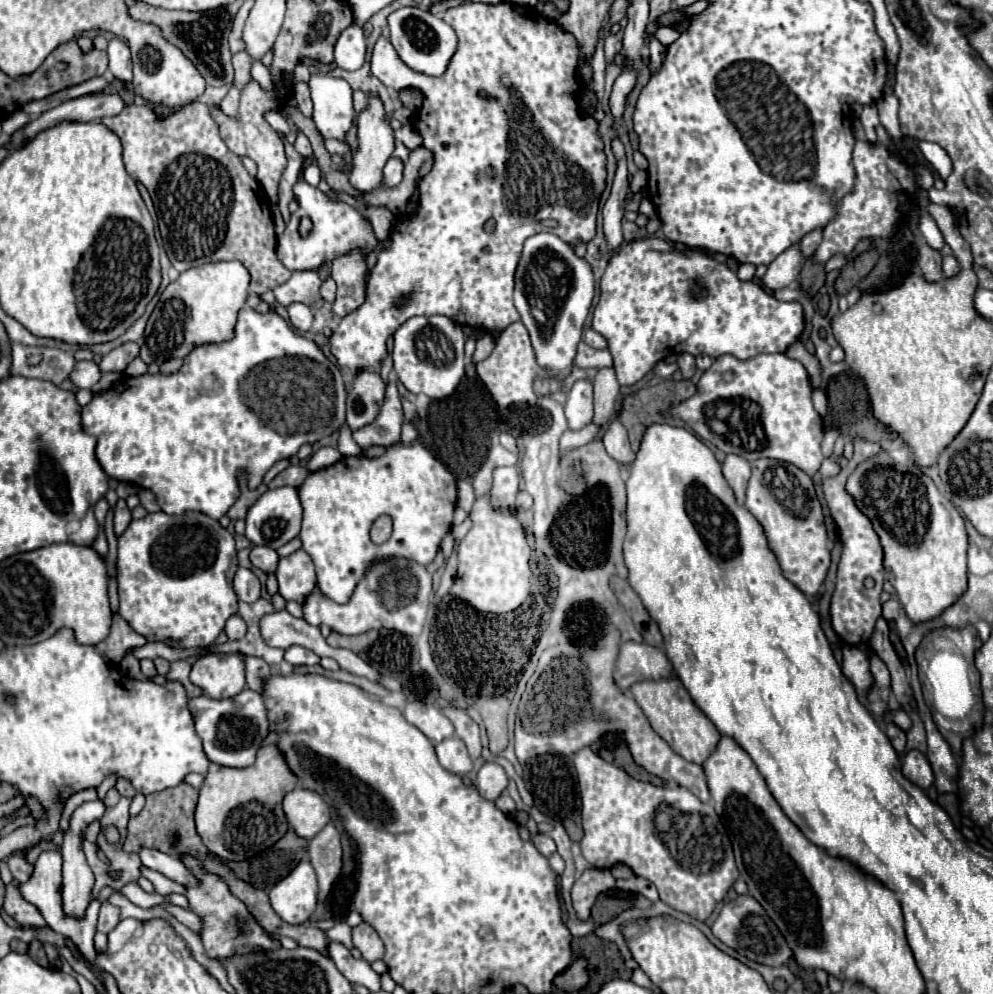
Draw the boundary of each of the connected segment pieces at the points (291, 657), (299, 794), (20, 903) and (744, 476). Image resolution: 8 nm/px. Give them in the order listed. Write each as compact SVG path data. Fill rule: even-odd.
M290 647L290 649L286 649L284 659L290 665L316 665L320 661L318 655L314 655L310 649L304 649L304 647Z
M304 787L286 795L284 811L290 827L304 839L312 839L330 821L330 807L322 795Z
M12 881L6 887L6 899L4 899L4 911L20 925L20 929L30 929L30 927L46 927L46 921L42 915L38 915L36 907L30 907L18 891L18 883Z
M730 453L730 455L726 455L726 459L722 463L722 471L724 471L728 485L736 493L738 503L742 505L744 497L746 497L746 485L748 485L748 479L750 479L750 461L746 461L740 455Z

